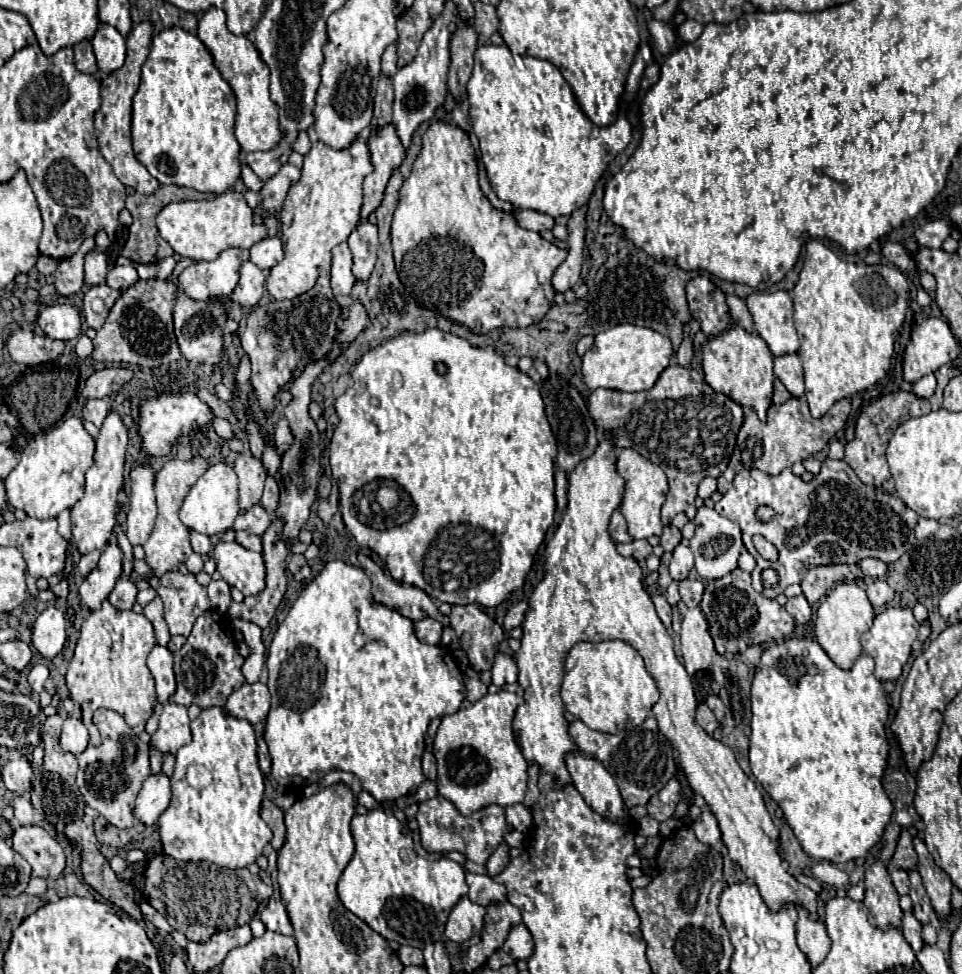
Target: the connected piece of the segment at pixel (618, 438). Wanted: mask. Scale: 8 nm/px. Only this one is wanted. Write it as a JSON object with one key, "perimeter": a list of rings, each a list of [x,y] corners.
{"perimeter":[[[671,364],[655,386],[647,392],[625,394],[617,390],[593,390],[589,394],[589,412],[597,426],[613,434],[617,448],[633,448],[645,460],[657,464],[669,480],[667,500],[661,508],[661,522],[671,524],[673,516],[685,512],[695,518],[697,484],[707,478],[719,478],[733,454],[737,432],[743,424],[743,408],[731,398],[717,394],[705,384],[703,376],[691,368]]]}

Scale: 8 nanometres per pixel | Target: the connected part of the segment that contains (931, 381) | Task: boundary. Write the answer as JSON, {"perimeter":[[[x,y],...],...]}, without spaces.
{"perimeter":[[[929,374],[929,376],[923,376],[921,380],[917,380],[913,384],[913,392],[919,396],[919,398],[929,398],[933,392],[935,392],[935,376]]]}

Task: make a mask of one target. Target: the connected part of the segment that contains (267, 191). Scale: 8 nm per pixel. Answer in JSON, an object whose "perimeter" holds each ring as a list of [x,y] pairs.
{"perimeter":[[[283,164],[281,170],[263,184],[261,188],[261,198],[263,198],[263,210],[257,212],[263,222],[267,222],[269,228],[269,236],[277,236],[279,234],[279,220],[277,220],[277,212],[281,210],[287,190],[291,188],[291,182],[299,180],[301,170],[295,168],[293,164]]]}

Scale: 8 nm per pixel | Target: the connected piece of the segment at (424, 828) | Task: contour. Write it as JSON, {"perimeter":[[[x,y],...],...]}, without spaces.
{"perimeter":[[[435,796],[423,804],[419,804],[419,834],[421,834],[421,846],[427,852],[461,852],[467,860],[475,864],[485,864],[487,858],[493,854],[493,850],[503,842],[503,834],[507,832],[507,820],[505,820],[505,808],[503,806],[485,806],[477,810],[471,816],[461,816],[459,810],[445,800],[443,796]]]}

